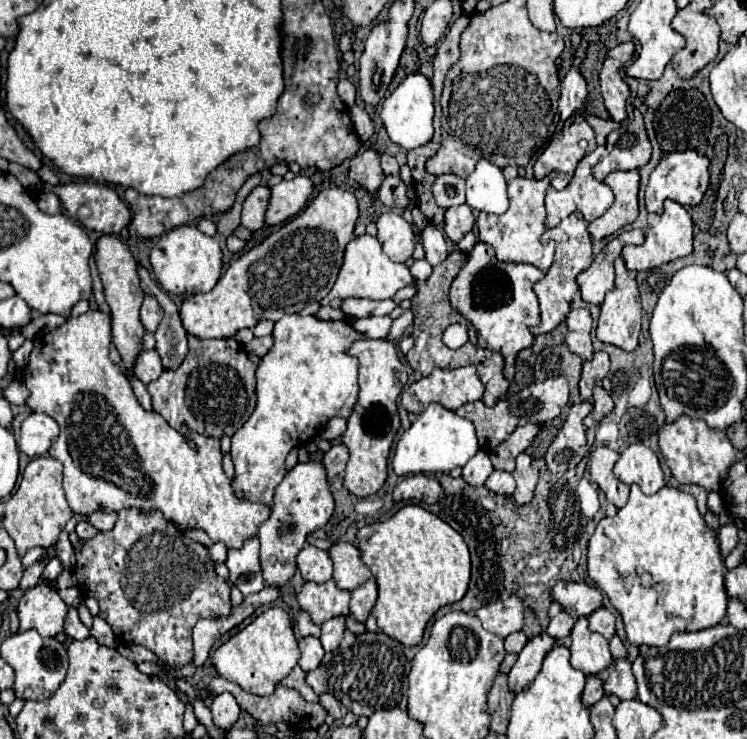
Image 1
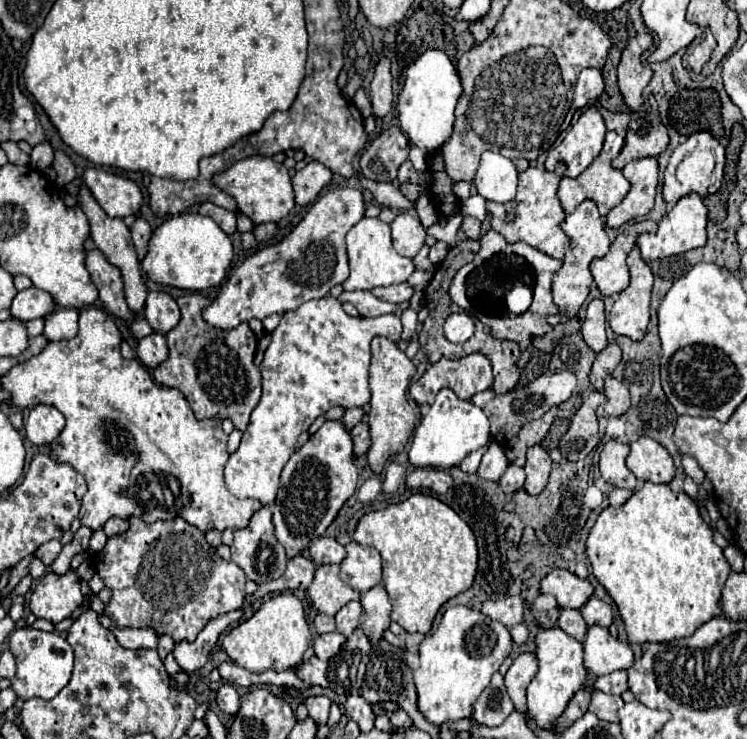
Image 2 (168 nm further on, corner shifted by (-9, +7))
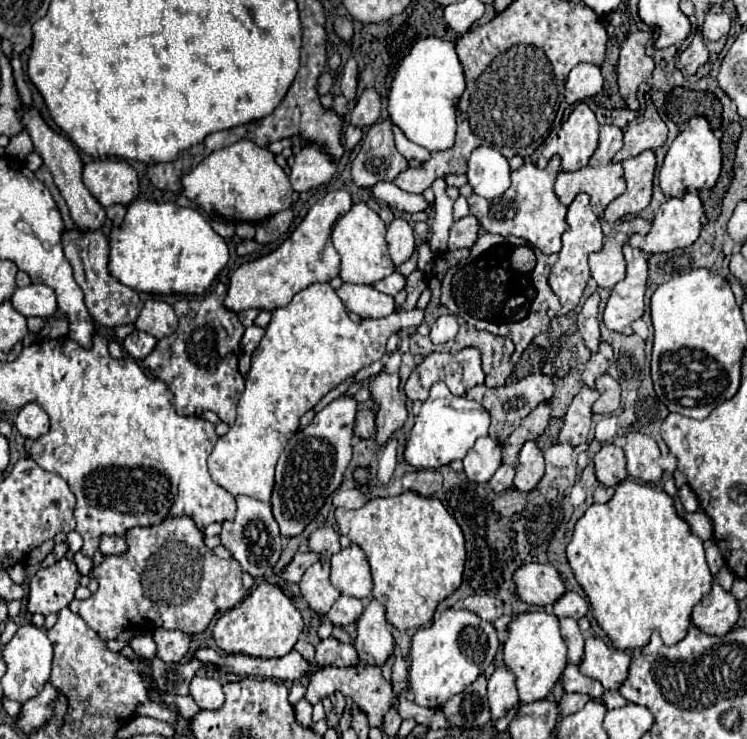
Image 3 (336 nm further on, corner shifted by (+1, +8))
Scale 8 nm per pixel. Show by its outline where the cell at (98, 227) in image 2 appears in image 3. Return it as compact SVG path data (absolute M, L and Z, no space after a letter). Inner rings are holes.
M22 109L22 121L24 121L24 127L26 127L26 131L30 133L30 137L34 141L36 153L42 157L44 165L54 175L54 183L60 189L62 197L66 199L66 205L70 209L70 215L72 215L72 221L76 223L76 227L80 231L84 231L84 233L86 231L100 231L104 227L104 221L106 221L106 209L84 187L84 183L82 183L82 159L76 153L74 145L66 137L58 135L56 131L52 131L44 123L44 119L38 115L38 111L26 111L26 109Z

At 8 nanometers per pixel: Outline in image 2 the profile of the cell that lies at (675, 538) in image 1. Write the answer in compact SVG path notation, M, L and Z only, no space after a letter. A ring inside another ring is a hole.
M644 482L622 506L604 508L586 540L586 556L592 564L592 574L616 602L632 644L686 638L698 626L722 614L718 602L730 574L730 564L722 548L714 544L712 530L702 520L696 502L684 492L672 492L668 484Z

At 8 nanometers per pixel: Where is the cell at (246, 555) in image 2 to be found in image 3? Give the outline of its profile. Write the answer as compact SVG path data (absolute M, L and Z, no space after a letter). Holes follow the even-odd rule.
M236 497L236 505L238 509L236 509L234 521L224 521L222 525L222 533L220 533L222 545L240 563L244 573L250 573L254 579L264 577L268 571L272 571L272 567L276 565L282 553L282 537L272 517L270 503L264 503L252 497Z

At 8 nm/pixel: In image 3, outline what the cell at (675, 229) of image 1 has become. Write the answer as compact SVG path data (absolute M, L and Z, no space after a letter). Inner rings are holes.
M686 193L682 199L672 197L658 209L648 235L644 235L644 237L642 235L632 235L628 243L632 247L642 249L644 253L650 253L650 255L652 253L666 253L666 251L672 251L672 249L678 249L678 247L688 247L700 235L700 227L702 227L700 217L702 217L702 203L700 203L696 193Z

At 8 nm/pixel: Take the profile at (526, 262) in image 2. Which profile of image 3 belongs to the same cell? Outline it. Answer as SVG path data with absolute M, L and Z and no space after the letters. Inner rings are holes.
M482 233L476 245L470 249L470 255L450 267L444 275L440 303L450 313L456 313L476 329L490 331L492 335L510 337L516 345L516 351L512 353L512 363L518 363L530 341L548 329L550 319L546 311L560 309L558 297L548 287L548 273L556 259L558 255L544 255L526 239ZM520 245L526 245L536 253L536 267L530 273L518 273L510 265L510 255Z

